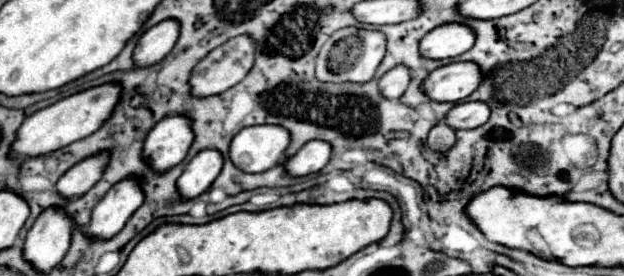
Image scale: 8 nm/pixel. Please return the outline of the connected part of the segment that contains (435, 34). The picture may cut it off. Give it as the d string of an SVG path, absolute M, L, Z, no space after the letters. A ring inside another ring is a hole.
M451 23L435 27L419 43L419 53L427 59L451 59L463 55L475 43L475 35L469 27Z

